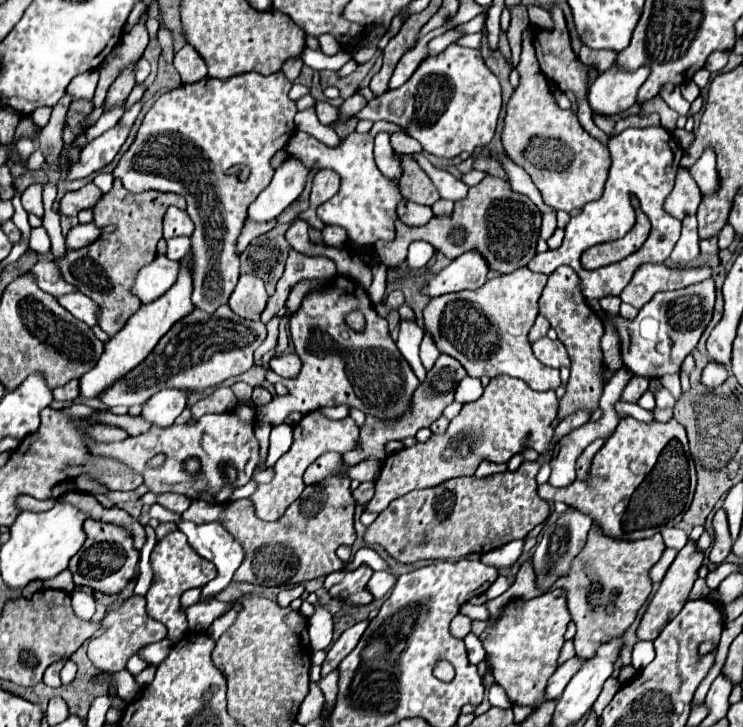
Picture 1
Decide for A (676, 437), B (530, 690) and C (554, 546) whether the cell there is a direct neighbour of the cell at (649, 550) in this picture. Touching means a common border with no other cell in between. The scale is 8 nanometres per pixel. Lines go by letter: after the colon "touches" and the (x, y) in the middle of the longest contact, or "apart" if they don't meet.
A: touches (621, 538)
B: touches (566, 600)
C: touches (576, 555)

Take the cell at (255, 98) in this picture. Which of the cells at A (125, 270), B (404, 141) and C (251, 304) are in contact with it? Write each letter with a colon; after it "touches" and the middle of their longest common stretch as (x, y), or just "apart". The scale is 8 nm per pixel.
A: touches (152, 190)
B: apart
C: touches (234, 289)

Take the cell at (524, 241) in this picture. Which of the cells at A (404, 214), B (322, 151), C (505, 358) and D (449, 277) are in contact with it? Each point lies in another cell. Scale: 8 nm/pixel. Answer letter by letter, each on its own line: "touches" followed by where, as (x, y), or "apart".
A: touches (414, 226)
B: touches (387, 240)
C: touches (514, 270)
D: touches (478, 252)

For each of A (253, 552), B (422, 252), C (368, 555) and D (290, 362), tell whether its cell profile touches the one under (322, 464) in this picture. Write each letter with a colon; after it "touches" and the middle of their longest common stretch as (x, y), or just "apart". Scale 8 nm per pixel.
A: touches (324, 477)
B: apart
C: apart
D: apart

